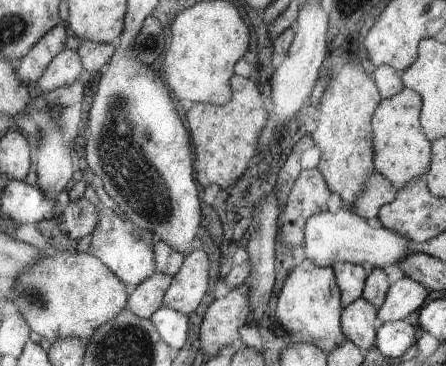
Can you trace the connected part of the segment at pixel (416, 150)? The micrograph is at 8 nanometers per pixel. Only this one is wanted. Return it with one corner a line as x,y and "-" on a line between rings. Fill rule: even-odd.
379,66
373,72
377,80
381,104
373,118
373,140
375,140
375,164
377,174
383,174
395,190
401,190
413,178
421,178
429,172
429,140
421,130
421,96
415,90
405,90
401,76
391,66

